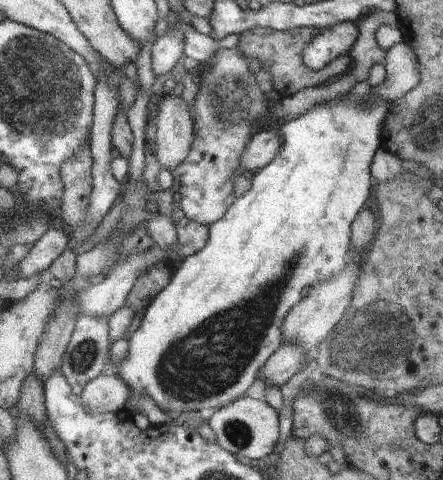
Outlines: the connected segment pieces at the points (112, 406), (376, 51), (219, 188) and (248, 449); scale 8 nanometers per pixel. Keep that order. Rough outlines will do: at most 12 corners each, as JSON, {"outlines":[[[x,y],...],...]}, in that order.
{"outlines":[[[110,365],[81,392],[89,413],[116,412],[129,400],[127,384]],[[370,12],[358,24],[349,55],[354,78],[385,61],[375,31],[396,25],[397,13]],[[219,46],[169,170],[176,205],[220,220],[270,102],[238,49]],[[240,397],[208,423],[236,456],[266,460],[278,411]]]}

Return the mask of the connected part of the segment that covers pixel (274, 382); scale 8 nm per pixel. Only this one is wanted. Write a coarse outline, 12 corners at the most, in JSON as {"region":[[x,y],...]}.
{"region":[[282,342],[260,367],[257,379],[280,389],[306,355]]}

